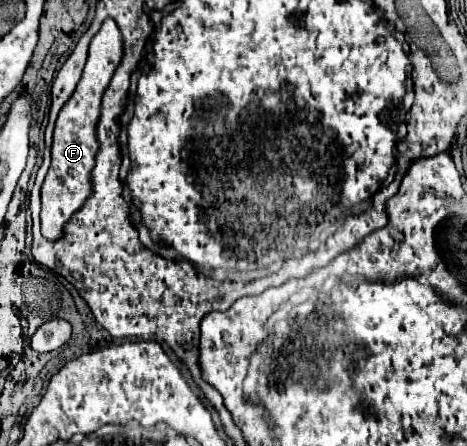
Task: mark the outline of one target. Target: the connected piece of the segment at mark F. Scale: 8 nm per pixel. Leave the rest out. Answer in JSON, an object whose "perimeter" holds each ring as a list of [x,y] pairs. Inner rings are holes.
{"perimeter":[[[106,19],[100,27],[100,31],[90,41],[88,49],[88,61],[82,73],[82,79],[72,93],[72,97],[66,101],[66,105],[60,109],[60,115],[56,119],[54,129],[54,143],[52,143],[52,165],[48,169],[48,175],[42,183],[42,235],[48,241],[58,241],[58,237],[64,237],[64,225],[70,221],[70,217],[86,203],[86,199],[92,193],[90,175],[94,169],[94,155],[98,153],[98,139],[96,139],[96,125],[100,119],[100,103],[102,95],[122,61],[122,33],[114,19]]]}

